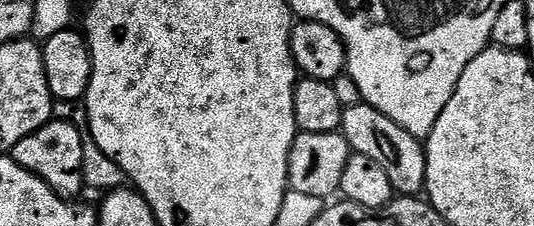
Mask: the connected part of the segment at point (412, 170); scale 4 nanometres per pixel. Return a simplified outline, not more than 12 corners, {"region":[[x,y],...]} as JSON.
{"region":[[345,107],[352,152],[386,170],[393,193],[425,191],[425,145],[386,114]]}

